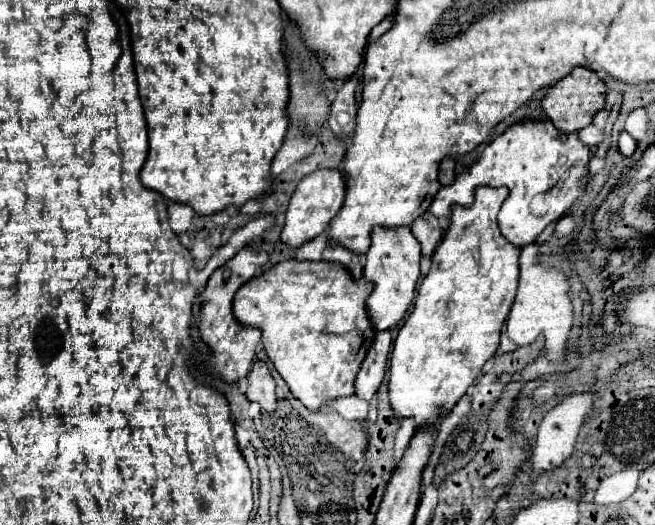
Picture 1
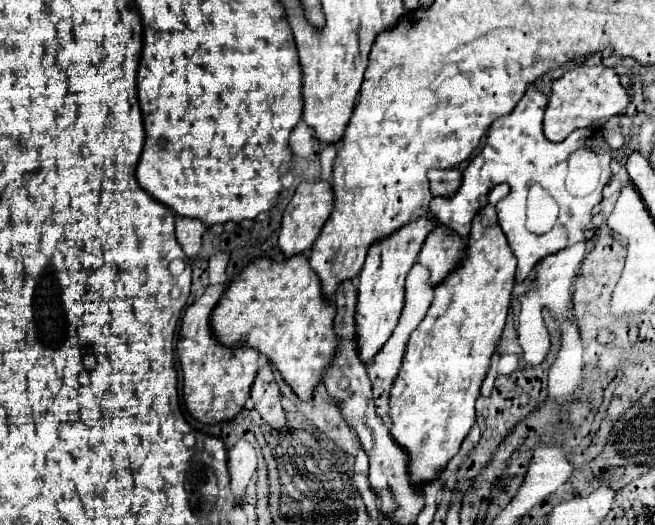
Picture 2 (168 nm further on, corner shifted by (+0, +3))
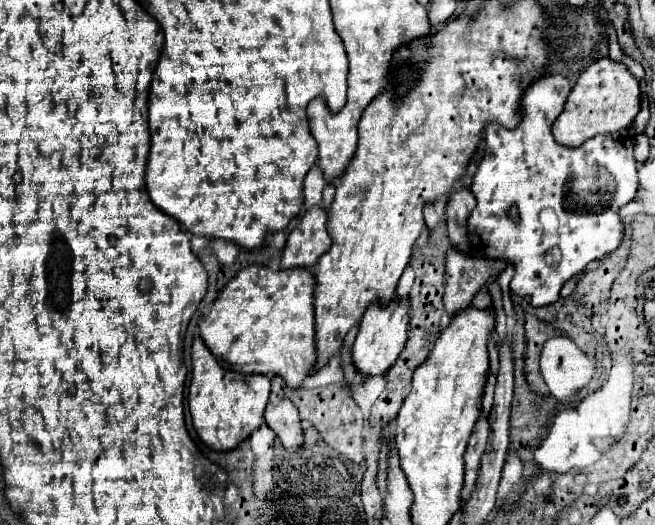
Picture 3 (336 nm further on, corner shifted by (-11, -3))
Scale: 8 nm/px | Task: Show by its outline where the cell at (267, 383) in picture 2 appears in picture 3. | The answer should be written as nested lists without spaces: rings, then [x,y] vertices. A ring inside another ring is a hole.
[[[271,377],[271,397],[265,409],[265,423],[275,431],[287,449],[297,449],[303,443],[303,429],[297,407],[283,393],[283,379]]]

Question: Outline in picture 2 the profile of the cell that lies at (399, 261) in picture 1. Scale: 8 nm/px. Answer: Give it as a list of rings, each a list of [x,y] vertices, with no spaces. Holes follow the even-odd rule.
[[[420,217],[402,229],[398,229],[388,239],[372,245],[368,251],[366,263],[362,267],[362,273],[358,277],[358,303],[356,303],[356,343],[358,343],[358,357],[362,361],[370,361],[382,345],[390,339],[394,327],[398,325],[402,307],[404,307],[404,281],[412,265],[416,263],[416,257],[422,249],[424,239],[434,231],[436,221],[432,217]]]

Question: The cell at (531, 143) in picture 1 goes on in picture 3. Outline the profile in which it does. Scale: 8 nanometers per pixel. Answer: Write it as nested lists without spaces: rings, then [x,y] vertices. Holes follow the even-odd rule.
[[[547,73],[535,81],[535,85],[523,93],[523,121],[513,131],[487,125],[485,157],[473,177],[477,207],[467,219],[471,249],[481,249],[491,259],[505,259],[509,251],[511,259],[507,261],[515,267],[511,291],[519,297],[529,295],[535,307],[557,301],[565,281],[585,271],[591,261],[619,247],[623,223],[617,213],[621,205],[635,197],[639,185],[633,137],[627,129],[593,137],[579,149],[555,143],[551,125],[569,91],[569,79],[563,75]],[[513,203],[519,209],[519,225],[505,235],[505,211]],[[543,207],[553,207],[561,221],[555,235],[545,235],[541,231],[537,215]]]

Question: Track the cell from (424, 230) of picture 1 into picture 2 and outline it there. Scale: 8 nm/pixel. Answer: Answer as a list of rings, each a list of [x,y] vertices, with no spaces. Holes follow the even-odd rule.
[[[438,225],[424,241],[418,261],[430,269],[430,283],[440,283],[464,255],[464,239],[452,229]]]

